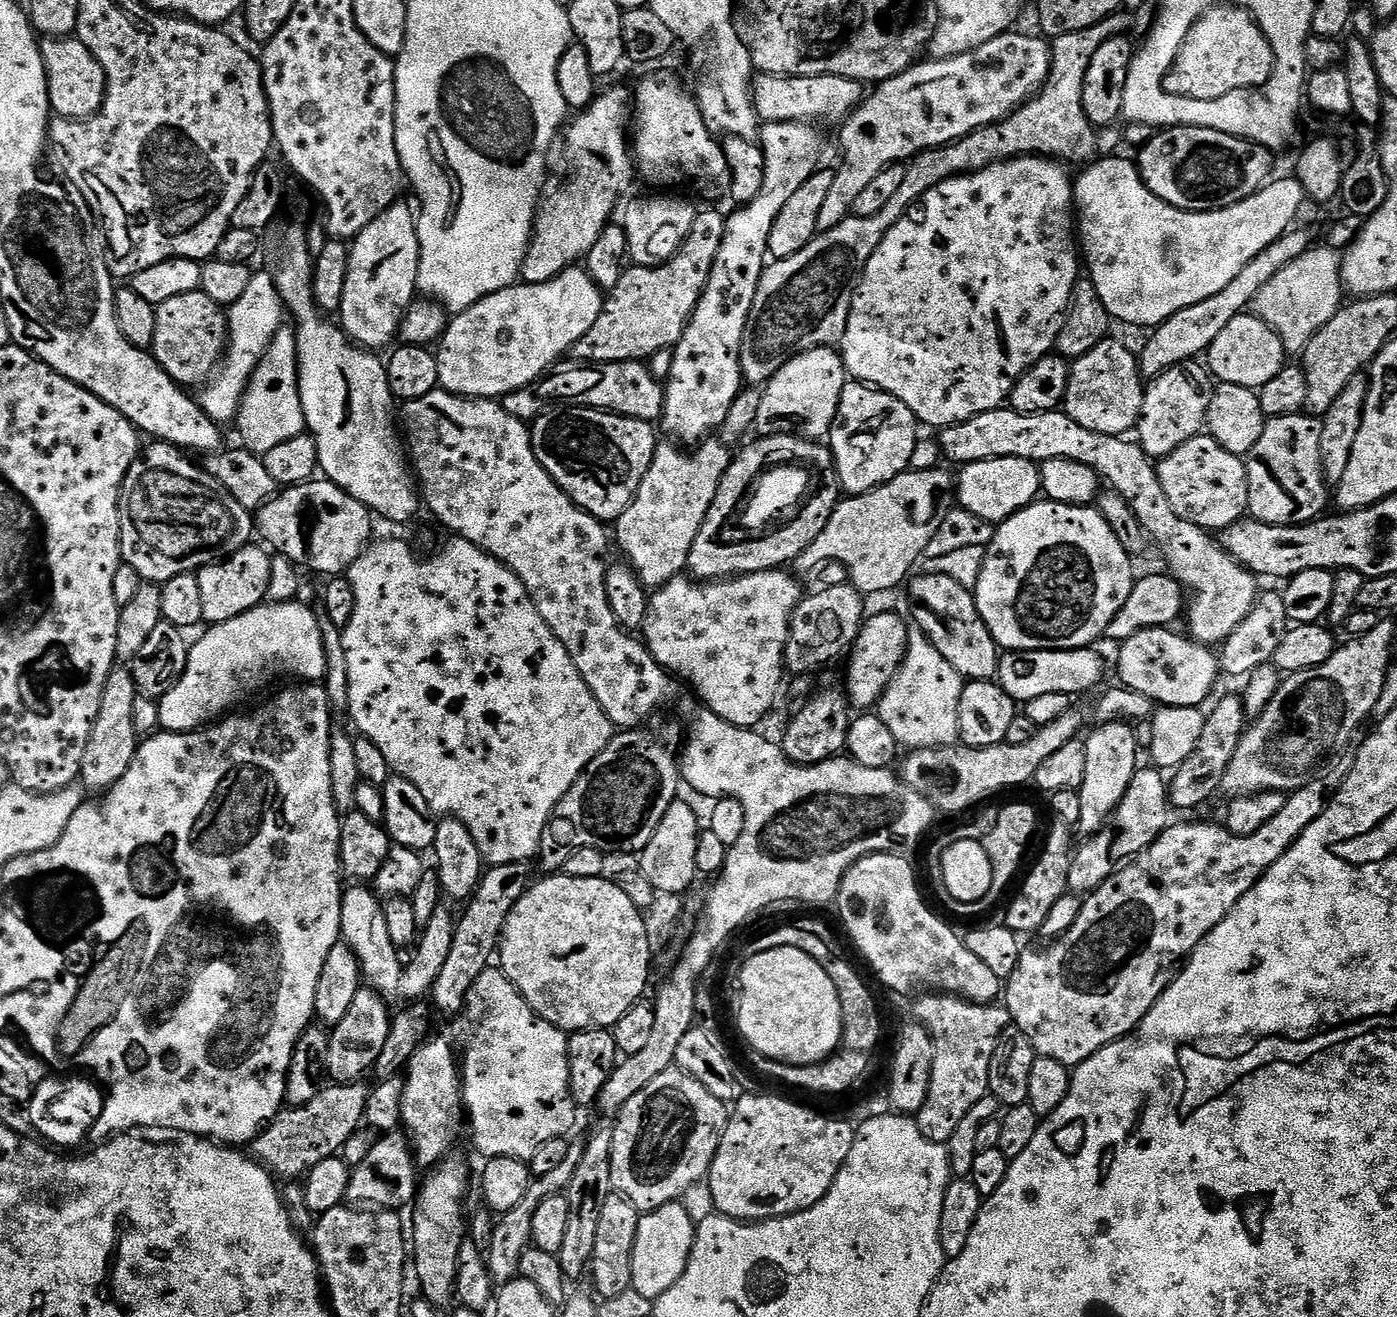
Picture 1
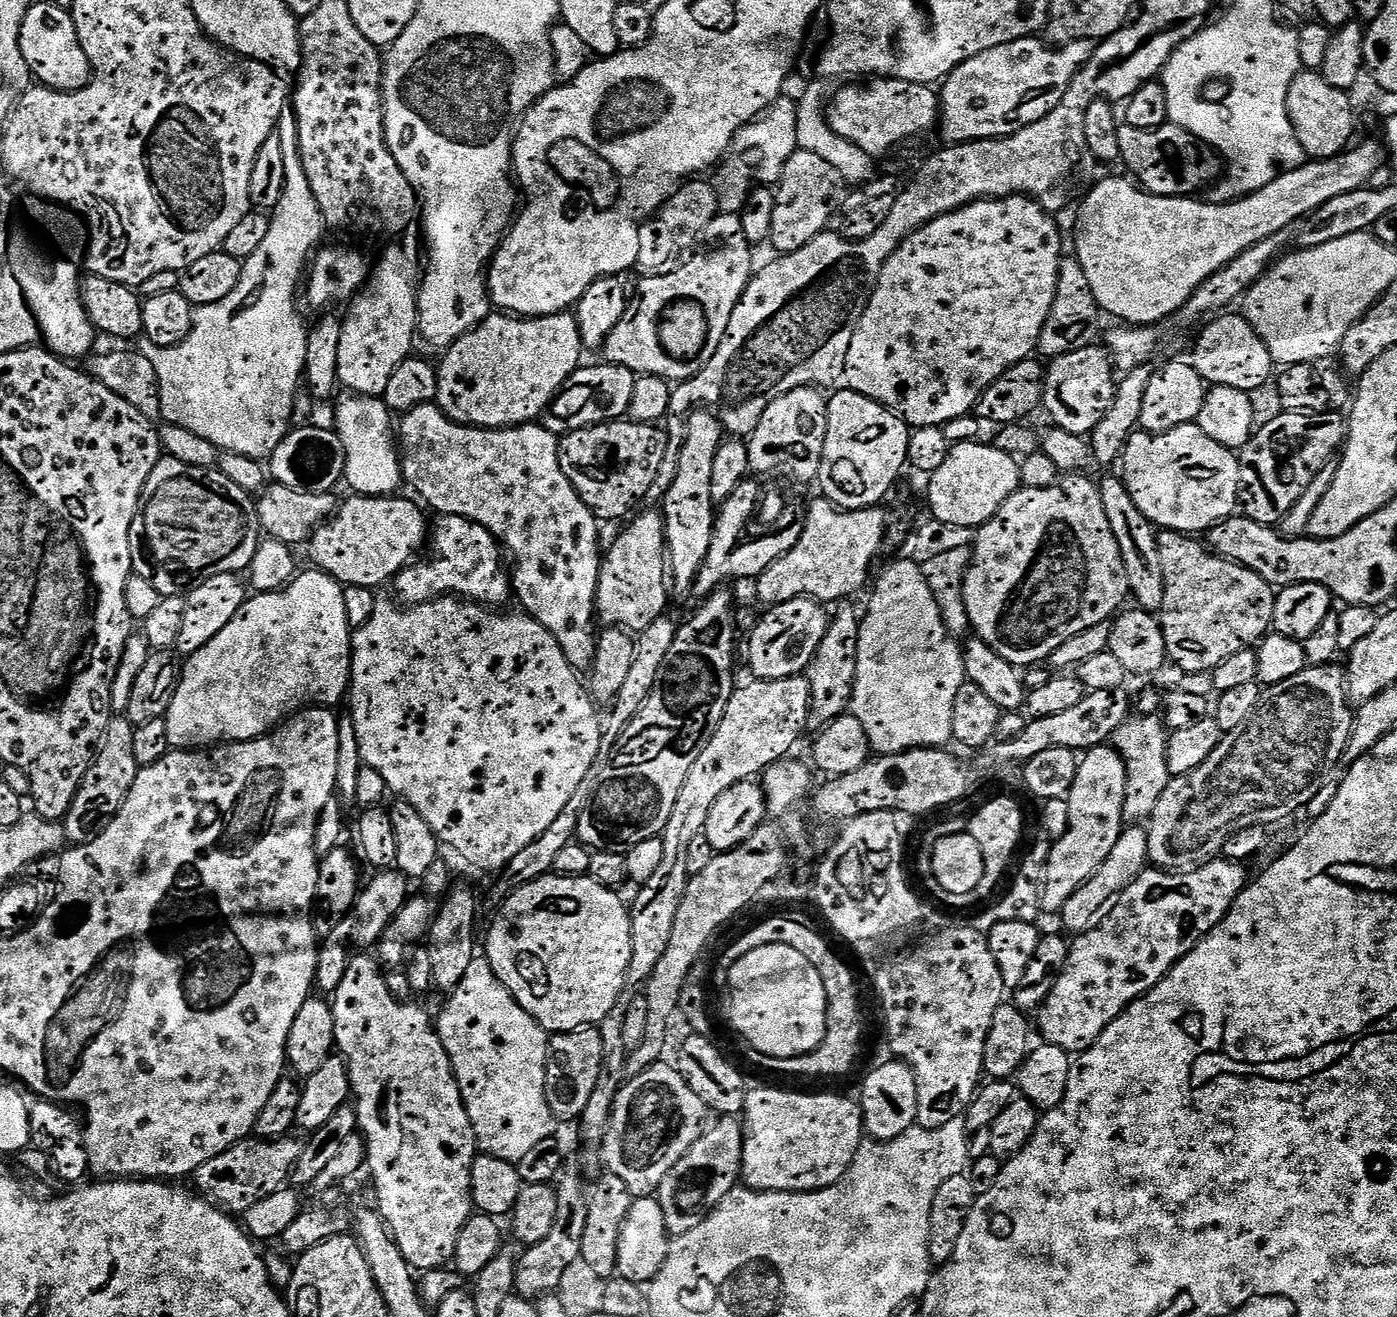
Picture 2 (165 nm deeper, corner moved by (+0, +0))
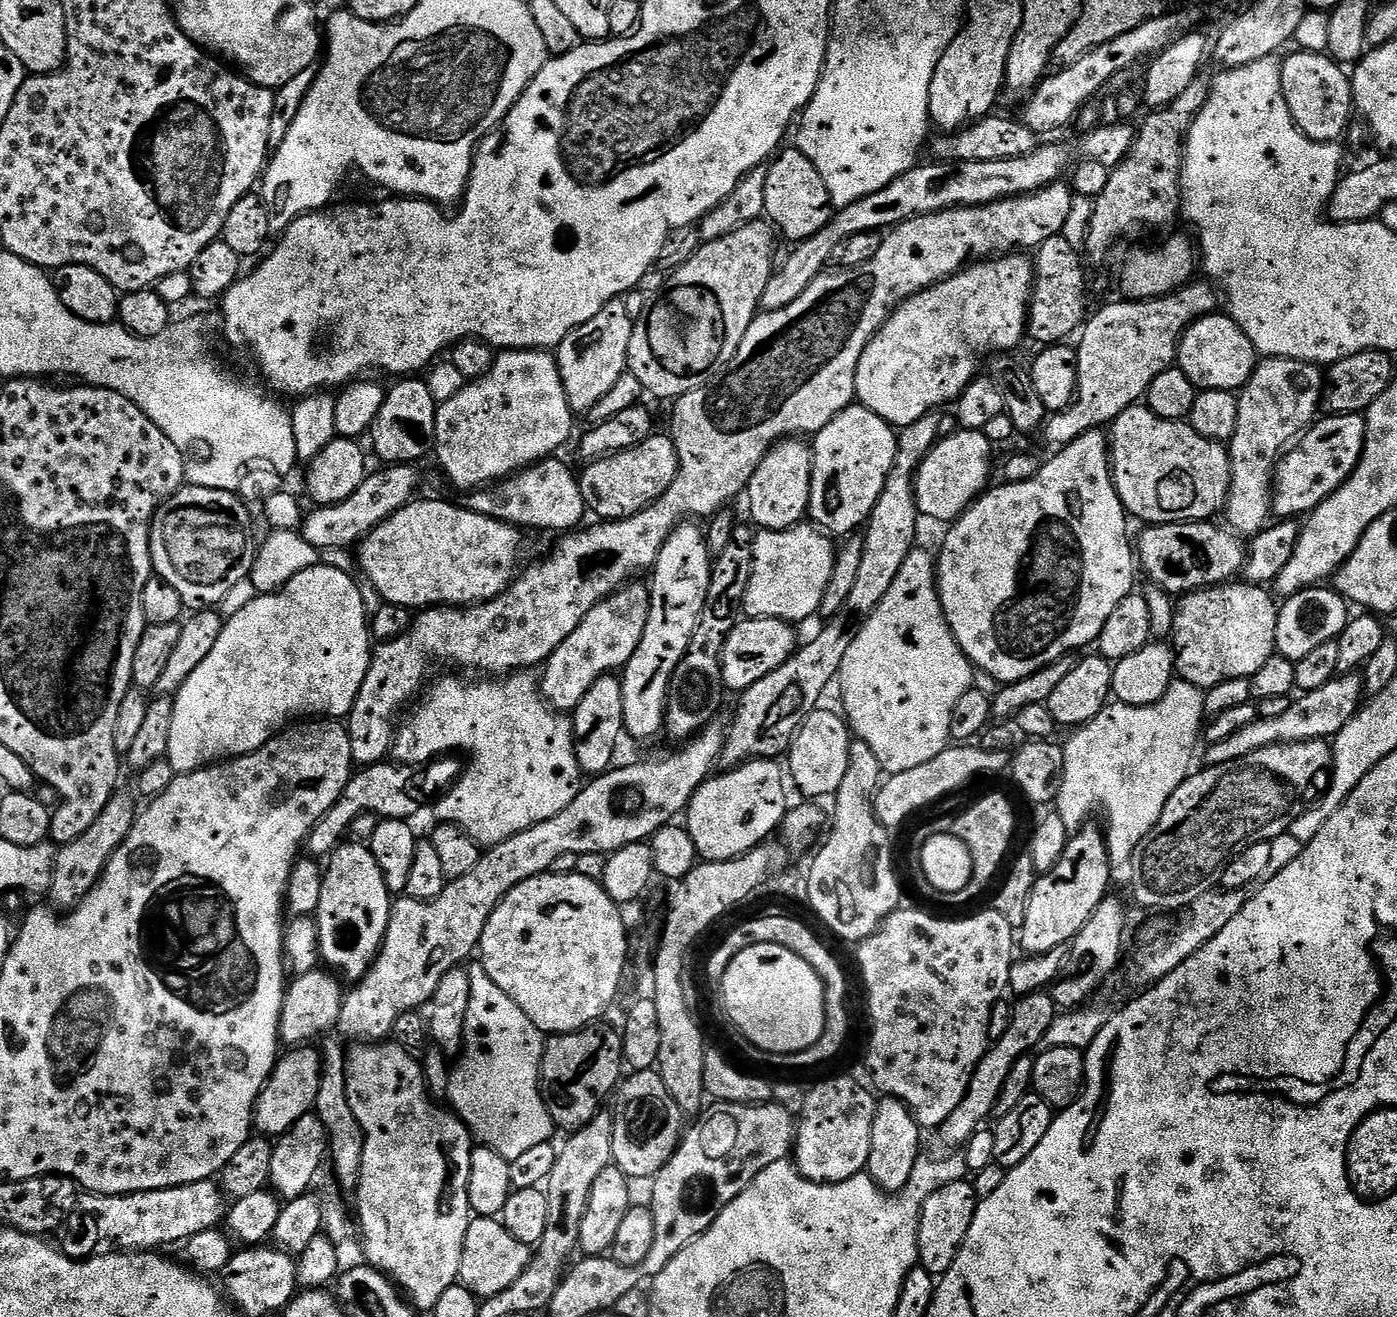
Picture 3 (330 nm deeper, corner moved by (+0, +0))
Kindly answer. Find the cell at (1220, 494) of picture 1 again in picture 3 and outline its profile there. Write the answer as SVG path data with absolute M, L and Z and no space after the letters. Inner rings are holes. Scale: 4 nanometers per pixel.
M1143 403L1131 408L1110 425L1110 459L1116 492L1129 517L1145 520L1145 525L1184 524L1188 520L1211 521L1216 511L1228 502L1228 487L1232 481L1232 463L1228 449L1219 440L1207 440L1193 430L1191 424L1178 420L1164 420Z

